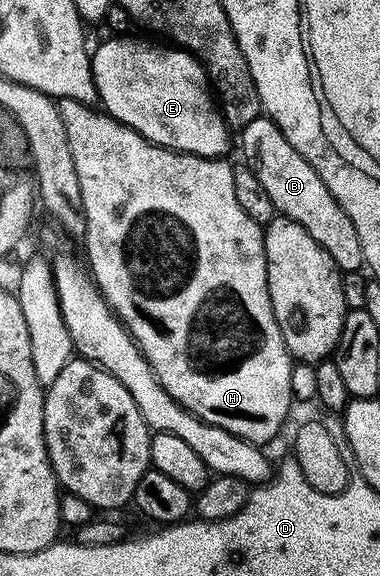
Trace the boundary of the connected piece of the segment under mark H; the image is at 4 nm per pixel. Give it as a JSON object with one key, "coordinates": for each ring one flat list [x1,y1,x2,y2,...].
{"coordinates":[[63,99,60,104,62,117,64,118,64,130,68,130,68,144,72,146,72,162,76,162,76,175,80,177,80,194,82,195,82,209,86,215,86,234,84,243,86,243,86,256,84,255,85,263,88,265,88,271,98,286,102,297,106,299,110,309,113,310,115,316,126,325,132,339,138,343,138,349,144,354,144,358,152,366,152,370,158,375,159,382,164,386,164,390,168,390,168,394,172,394,172,398,176,402,180,402,192,414,196,414,204,422,208,422,212,426,220,426,224,430,228,430,232,434,236,434,245,440,251,440,253,444,262,446,265,445,265,440,270,440,282,427,286,424,286,419,290,416,290,404,295,403,294,395,292,394,292,370,294,364,290,352,286,348,284,342,284,334,280,334,280,326,276,322,276,314,272,310,272,302,268,294,268,278,266,277,266,242,264,239,263,225,253,221,240,208,239,202,236,202,235,187,233,186,234,169,230,164,222,158,211,158,209,156,193,156,187,152,174,152,171,148,159,148,157,144,148,142,140,134,136,134,136,130,132,130,128,126,124,126,118,120,113,120,111,116,103,114,101,111,96,111,91,105,83,104,81,100]]}

